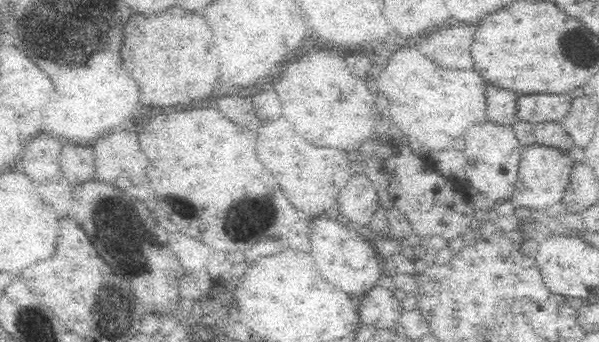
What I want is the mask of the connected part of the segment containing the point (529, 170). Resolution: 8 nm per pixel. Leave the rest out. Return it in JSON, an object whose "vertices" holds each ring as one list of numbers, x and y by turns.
{"vertices":[[539,143,529,144,529,147,523,147,522,157,519,163,518,180,514,194,518,199,526,202,531,213,541,222,554,221,559,199,563,195,565,188,570,182,571,175,577,167,580,159,574,150,563,150,557,147,549,147]]}

